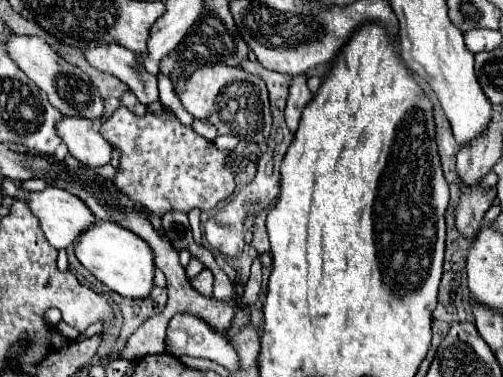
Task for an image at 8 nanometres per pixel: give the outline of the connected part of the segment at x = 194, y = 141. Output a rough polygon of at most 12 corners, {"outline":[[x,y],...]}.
{"outline":[[119,106],[111,184],[159,218],[231,196],[229,152],[173,114]]}

